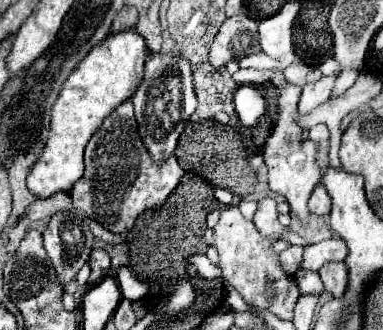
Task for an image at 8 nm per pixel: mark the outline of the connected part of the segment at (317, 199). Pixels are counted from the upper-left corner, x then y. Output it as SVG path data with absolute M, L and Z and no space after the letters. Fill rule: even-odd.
M317 184L315 190L311 192L309 210L311 210L311 214L317 214L317 216L327 216L331 210L331 198L321 184Z

